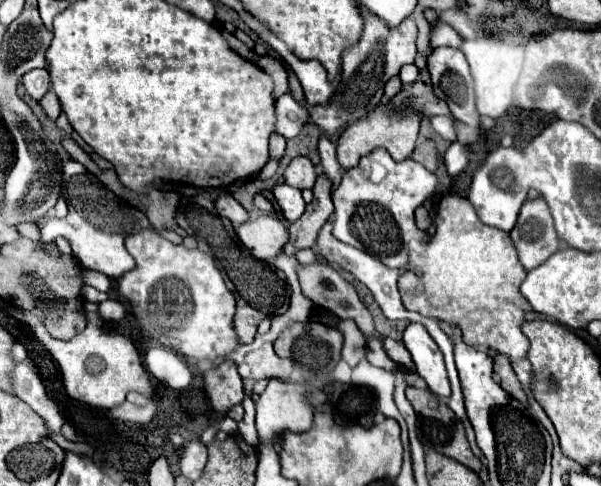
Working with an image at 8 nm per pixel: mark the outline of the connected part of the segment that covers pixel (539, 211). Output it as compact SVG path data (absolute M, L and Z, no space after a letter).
M542 197L532 201L528 199L522 205L516 227L510 231L510 235L526 271L538 267L560 249L550 209Z

